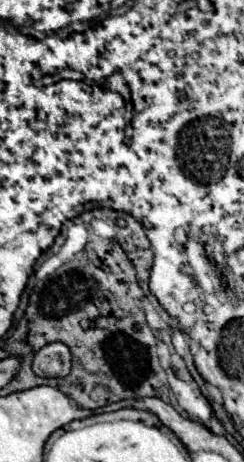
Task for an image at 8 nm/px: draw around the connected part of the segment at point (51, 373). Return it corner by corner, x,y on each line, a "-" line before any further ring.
50,343
34,355
32,371
38,377
66,377
70,373
70,361
70,349
64,343

